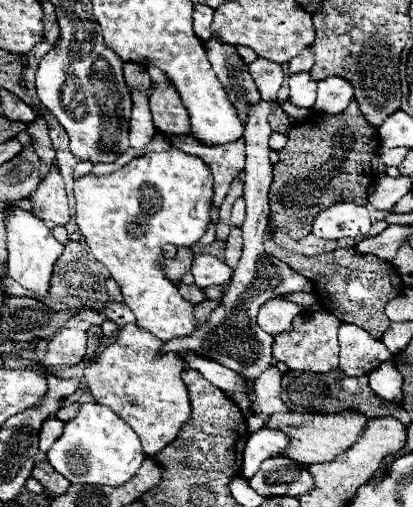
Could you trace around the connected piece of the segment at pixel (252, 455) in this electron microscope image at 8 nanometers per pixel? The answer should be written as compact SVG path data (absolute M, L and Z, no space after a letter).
M260 428L258 432L250 434L246 448L244 448L244 466L242 476L252 478L254 472L260 468L260 464L272 456L280 456L290 444L290 436L280 430L272 428Z

